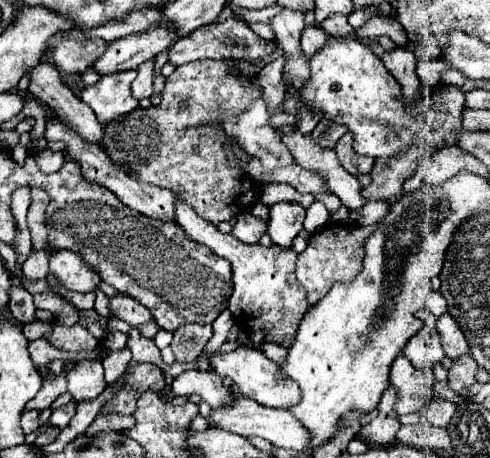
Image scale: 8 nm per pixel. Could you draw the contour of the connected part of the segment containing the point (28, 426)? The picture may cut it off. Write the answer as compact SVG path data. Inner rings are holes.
M27 410L21 418L21 426L23 426L23 432L25 434L31 434L31 432L37 432L41 428L41 422L39 422L39 410Z

